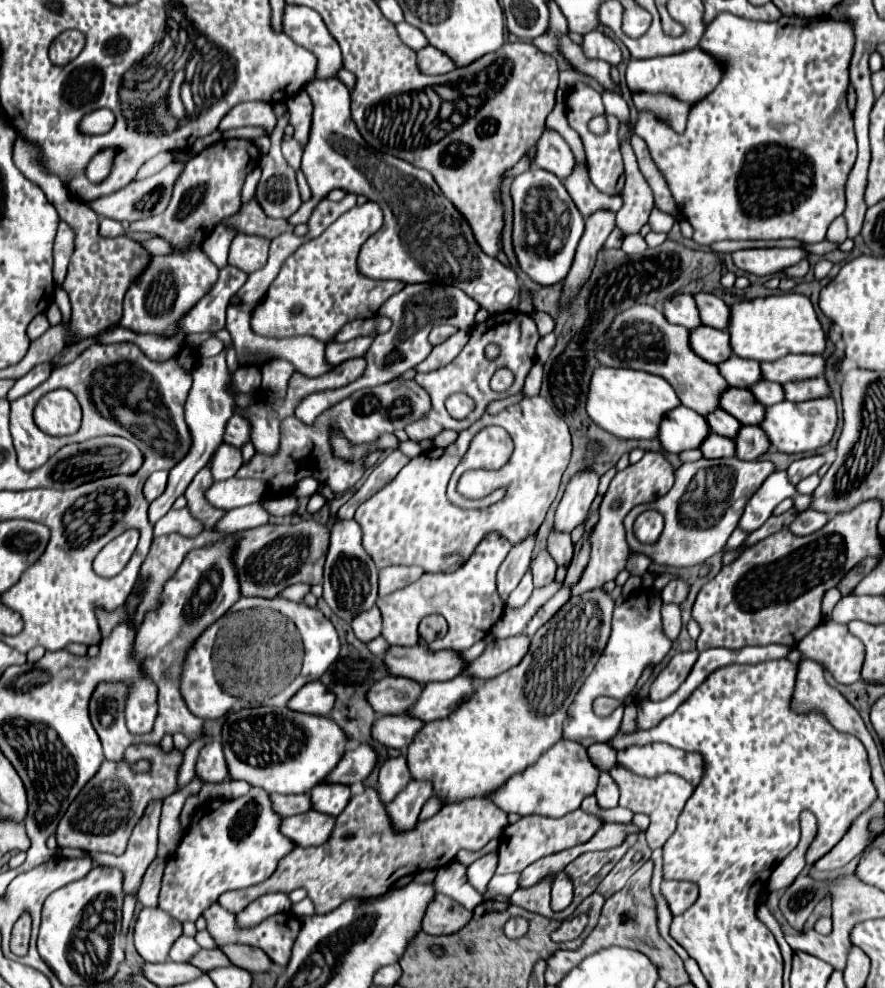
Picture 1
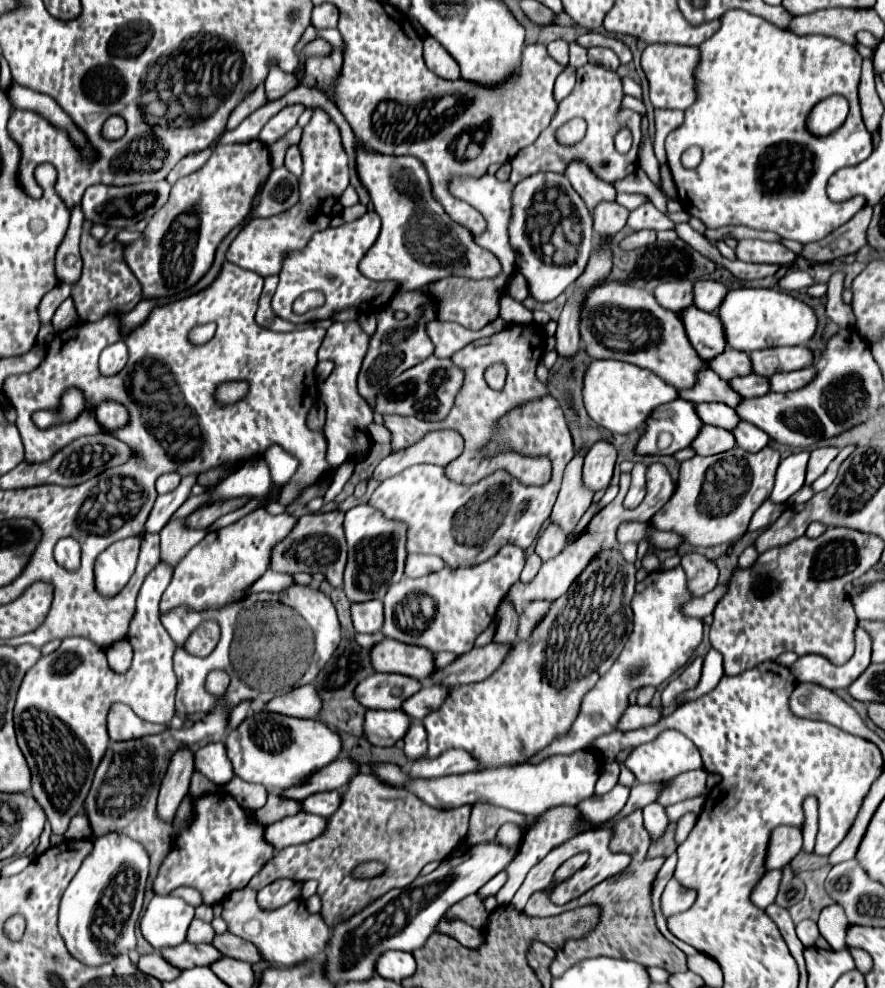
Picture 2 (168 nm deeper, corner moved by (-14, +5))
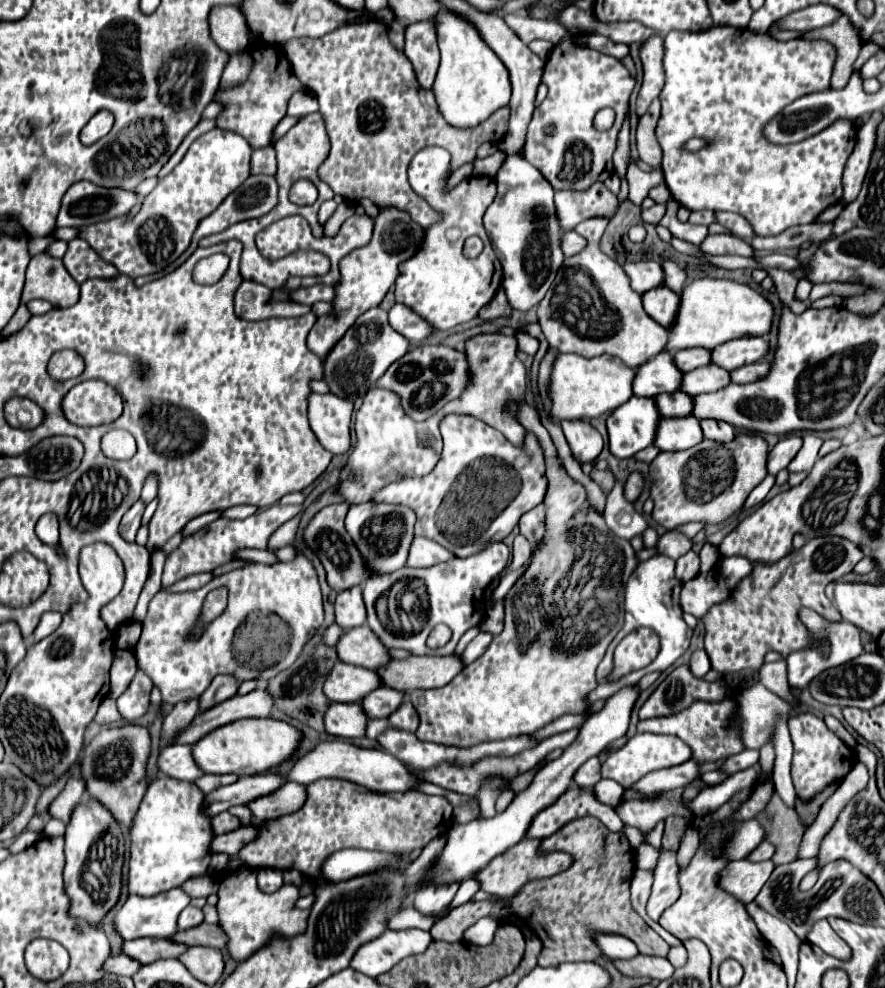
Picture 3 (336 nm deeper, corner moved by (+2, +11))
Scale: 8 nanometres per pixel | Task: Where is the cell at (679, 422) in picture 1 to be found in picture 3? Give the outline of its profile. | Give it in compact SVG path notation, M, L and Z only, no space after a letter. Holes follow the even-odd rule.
M632 397L620 405L620 409L616 409L606 421L610 453L618 459L628 459L654 445L660 419L662 417L654 399Z

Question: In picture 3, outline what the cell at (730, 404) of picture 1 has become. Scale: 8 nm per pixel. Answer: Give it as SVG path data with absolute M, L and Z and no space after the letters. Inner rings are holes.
M668 351L658 353L648 365L640 365L634 381L634 393L640 397L658 397L662 393L676 393L682 387L684 373L676 367Z

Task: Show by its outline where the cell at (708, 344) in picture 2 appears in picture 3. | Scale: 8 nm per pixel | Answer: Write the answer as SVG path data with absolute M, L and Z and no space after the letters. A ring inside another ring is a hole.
M668 287L652 289L652 293L644 293L642 303L654 321L658 321L664 329L672 329L680 307L680 297L676 293L672 293Z

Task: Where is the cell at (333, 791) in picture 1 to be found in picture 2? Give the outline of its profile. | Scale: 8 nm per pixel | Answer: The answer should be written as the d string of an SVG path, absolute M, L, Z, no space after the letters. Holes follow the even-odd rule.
M324 791L324 793L310 795L308 799L300 801L300 805L304 813L312 813L328 819L332 811L336 811L340 805L340 791Z

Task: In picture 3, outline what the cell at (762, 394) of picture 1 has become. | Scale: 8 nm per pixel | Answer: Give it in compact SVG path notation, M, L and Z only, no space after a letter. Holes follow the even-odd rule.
M706 365L700 369L694 369L690 373L684 373L684 393L688 395L700 395L700 393L712 393L718 389L724 389L730 385L730 373L726 369L720 369L718 365Z

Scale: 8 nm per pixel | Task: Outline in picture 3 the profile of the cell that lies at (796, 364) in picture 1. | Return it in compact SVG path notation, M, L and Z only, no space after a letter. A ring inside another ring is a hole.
M742 337L712 349L712 363L724 367L726 371L732 371L748 363L762 361L768 353L770 343L764 337Z

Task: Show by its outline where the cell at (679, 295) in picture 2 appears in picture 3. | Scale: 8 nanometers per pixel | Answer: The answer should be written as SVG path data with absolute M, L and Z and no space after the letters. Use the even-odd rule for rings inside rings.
M654 261L626 263L624 265L624 271L630 277L632 289L638 295L644 295L646 291L664 285L664 271L662 271L662 265L660 263L654 263Z

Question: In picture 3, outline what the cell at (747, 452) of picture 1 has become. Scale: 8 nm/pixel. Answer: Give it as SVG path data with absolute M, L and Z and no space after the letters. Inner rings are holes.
M702 419L700 421L704 429L704 437L720 443L730 443L736 437L736 429L728 425L726 421L716 421L716 419Z

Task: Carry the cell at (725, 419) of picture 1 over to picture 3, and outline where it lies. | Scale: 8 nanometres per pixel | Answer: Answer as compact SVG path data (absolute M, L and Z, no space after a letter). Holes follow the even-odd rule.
M664 393L654 399L662 417L688 417L694 411L694 397L688 393Z

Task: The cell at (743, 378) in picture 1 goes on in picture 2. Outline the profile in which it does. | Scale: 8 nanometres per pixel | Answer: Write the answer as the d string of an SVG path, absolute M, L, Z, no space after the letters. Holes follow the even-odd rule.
M728 347L728 351L722 351L720 355L716 355L716 359L710 359L708 367L712 371L716 371L716 375L720 375L720 379L726 379L726 381L732 377L752 373L752 365L750 365L748 355L742 351L734 351L730 347Z

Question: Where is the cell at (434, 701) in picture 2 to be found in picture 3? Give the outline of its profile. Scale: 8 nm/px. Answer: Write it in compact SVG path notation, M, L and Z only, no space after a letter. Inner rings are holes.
M380 687L376 693L370 693L362 701L362 709L368 713L370 719L386 719L404 703L406 693L400 693L392 687Z

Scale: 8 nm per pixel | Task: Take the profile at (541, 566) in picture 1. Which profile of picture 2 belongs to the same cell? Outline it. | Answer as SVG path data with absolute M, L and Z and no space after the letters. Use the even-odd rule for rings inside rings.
M548 523L548 527L540 533L538 541L536 541L536 553L540 555L542 561L548 561L552 557L556 557L566 545L566 535L564 531L560 531L560 527L556 527L556 523Z

